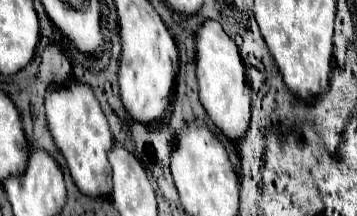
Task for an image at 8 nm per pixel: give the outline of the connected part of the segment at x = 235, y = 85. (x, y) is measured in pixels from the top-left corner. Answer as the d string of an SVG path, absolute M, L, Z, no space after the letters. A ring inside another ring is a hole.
M206 21L196 33L196 75L200 83L200 103L212 123L230 139L240 141L250 125L250 85L236 43L218 21Z

